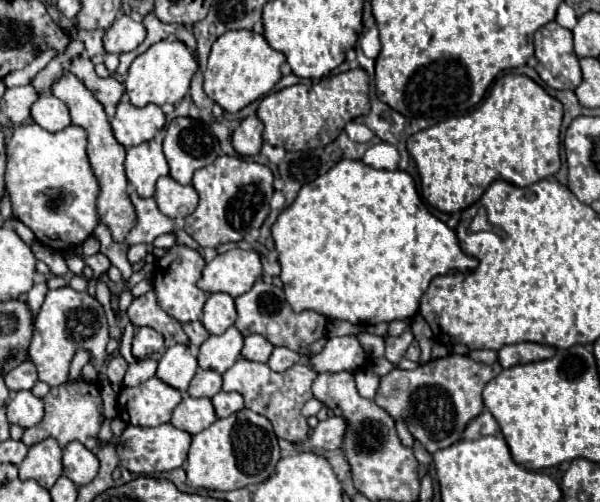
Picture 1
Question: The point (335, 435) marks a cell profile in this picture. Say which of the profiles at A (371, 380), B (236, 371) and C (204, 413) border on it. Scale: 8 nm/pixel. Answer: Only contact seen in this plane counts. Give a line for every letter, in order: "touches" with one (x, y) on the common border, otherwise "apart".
A: apart
B: touches (302, 440)
C: apart

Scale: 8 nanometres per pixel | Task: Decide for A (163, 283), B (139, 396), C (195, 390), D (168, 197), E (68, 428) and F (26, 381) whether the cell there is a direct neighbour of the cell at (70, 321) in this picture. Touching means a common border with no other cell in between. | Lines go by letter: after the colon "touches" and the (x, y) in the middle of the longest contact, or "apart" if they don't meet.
A: apart
B: apart
C: apart
D: apart
E: touches (58, 385)
F: touches (35, 367)

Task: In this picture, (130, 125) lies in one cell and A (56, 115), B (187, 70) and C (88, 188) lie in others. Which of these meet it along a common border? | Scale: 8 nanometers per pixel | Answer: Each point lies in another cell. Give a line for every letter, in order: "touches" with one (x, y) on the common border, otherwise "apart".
A: apart
B: touches (142, 106)
C: apart

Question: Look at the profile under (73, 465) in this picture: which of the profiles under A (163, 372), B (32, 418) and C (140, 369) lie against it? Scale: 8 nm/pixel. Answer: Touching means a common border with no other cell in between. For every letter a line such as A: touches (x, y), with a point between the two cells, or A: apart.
A: apart
B: apart
C: apart

